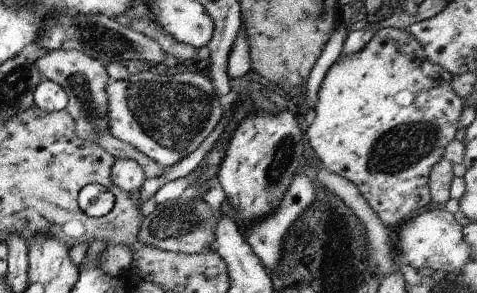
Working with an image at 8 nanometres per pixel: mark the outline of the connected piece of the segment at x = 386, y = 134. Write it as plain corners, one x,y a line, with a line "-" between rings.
381,27
377,29
375,33
364,43
362,48
359,48
355,53
352,54
341,54
327,69
324,74
324,77
321,80
320,86
318,88
317,101
314,105
315,116
313,117
313,122
308,126
305,133
305,140
310,145
311,149
315,152
316,157
321,161
324,167
327,167
329,171
333,171
333,173
337,173
339,177
345,177
347,181
351,181
355,187
357,187
357,191
362,195
365,203
371,208
371,211
379,217
381,223
391,232
393,229
397,229
405,220
412,218
415,214
419,213
419,209
423,209
425,205
428,205
431,201
430,193
428,190
428,175
430,174
431,168
435,163
442,159
443,148
449,141
455,137
455,133
457,133
457,129
459,127
458,119
459,114
461,113
461,101
453,91
451,91
451,75
448,71
445,71
442,67
439,67
437,64
432,64
424,54
422,45
412,36
412,33
406,28
391,28
391,27

